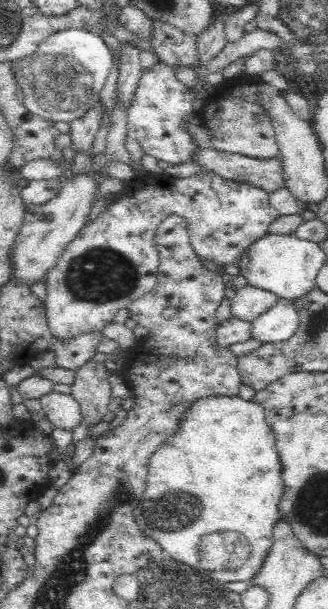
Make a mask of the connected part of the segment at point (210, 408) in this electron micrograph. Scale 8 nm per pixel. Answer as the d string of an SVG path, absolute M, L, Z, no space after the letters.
M239 395L233 397L204 397L193 402L184 411L177 427L177 433L174 433L171 437L167 437L165 443L149 456L149 463L146 465L146 488L134 507L133 517L143 532L143 535L156 541L162 551L169 556L170 559L175 559L175 561L179 561L179 563L189 565L193 567L193 569L205 571L205 573L221 584L226 582L248 583L257 575L266 553L271 549L274 527L280 518L277 517L277 501L281 499L281 487L283 487L283 485L281 485L280 461L278 461L277 450L275 450L275 437L265 421L264 409L260 405L257 405L257 402L243 400Z

